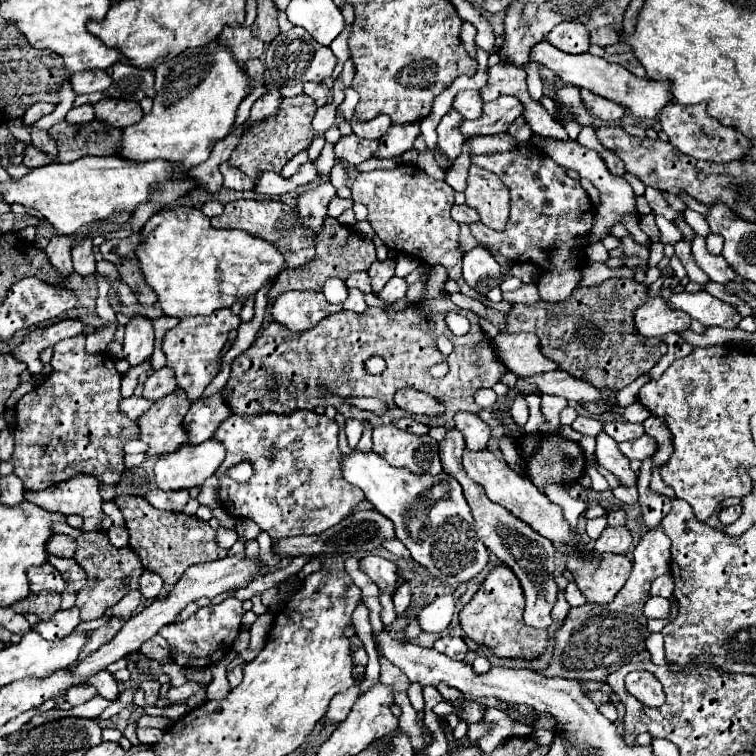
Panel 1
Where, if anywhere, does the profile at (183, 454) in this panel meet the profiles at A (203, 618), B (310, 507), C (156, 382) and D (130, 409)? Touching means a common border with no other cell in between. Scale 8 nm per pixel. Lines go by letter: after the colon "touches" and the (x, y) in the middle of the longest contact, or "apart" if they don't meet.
A: apart
B: touches (225, 452)
C: apart
D: apart

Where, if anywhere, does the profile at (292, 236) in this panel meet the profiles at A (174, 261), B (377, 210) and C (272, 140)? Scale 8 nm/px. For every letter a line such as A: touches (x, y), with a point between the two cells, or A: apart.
A: touches (252, 235)
B: apart
C: apart

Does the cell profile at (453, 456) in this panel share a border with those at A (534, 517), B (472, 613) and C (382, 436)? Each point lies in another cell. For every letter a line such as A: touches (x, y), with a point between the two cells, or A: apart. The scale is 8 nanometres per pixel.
A: touches (502, 505)
B: touches (524, 598)
C: touches (439, 456)

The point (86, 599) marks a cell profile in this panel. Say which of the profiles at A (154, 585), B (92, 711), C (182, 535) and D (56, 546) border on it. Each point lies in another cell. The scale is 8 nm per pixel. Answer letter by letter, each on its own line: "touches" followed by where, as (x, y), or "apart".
A: touches (139, 579)
B: apart
C: touches (138, 557)
D: touches (76, 547)

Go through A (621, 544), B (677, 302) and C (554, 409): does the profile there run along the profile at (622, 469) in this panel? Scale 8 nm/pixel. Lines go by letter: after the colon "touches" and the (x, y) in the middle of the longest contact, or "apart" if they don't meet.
A: apart
B: apart
C: apart

